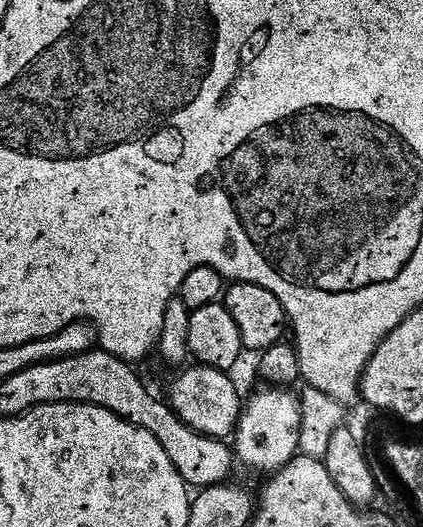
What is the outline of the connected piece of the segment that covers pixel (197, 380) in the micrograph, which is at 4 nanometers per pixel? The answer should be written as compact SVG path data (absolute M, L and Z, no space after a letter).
M197 364L175 374L178 375L171 380L168 395L171 410L197 434L209 438L229 439L238 429L238 420L244 409L244 398L238 395L238 386L230 379L231 375L225 370L213 370Z

